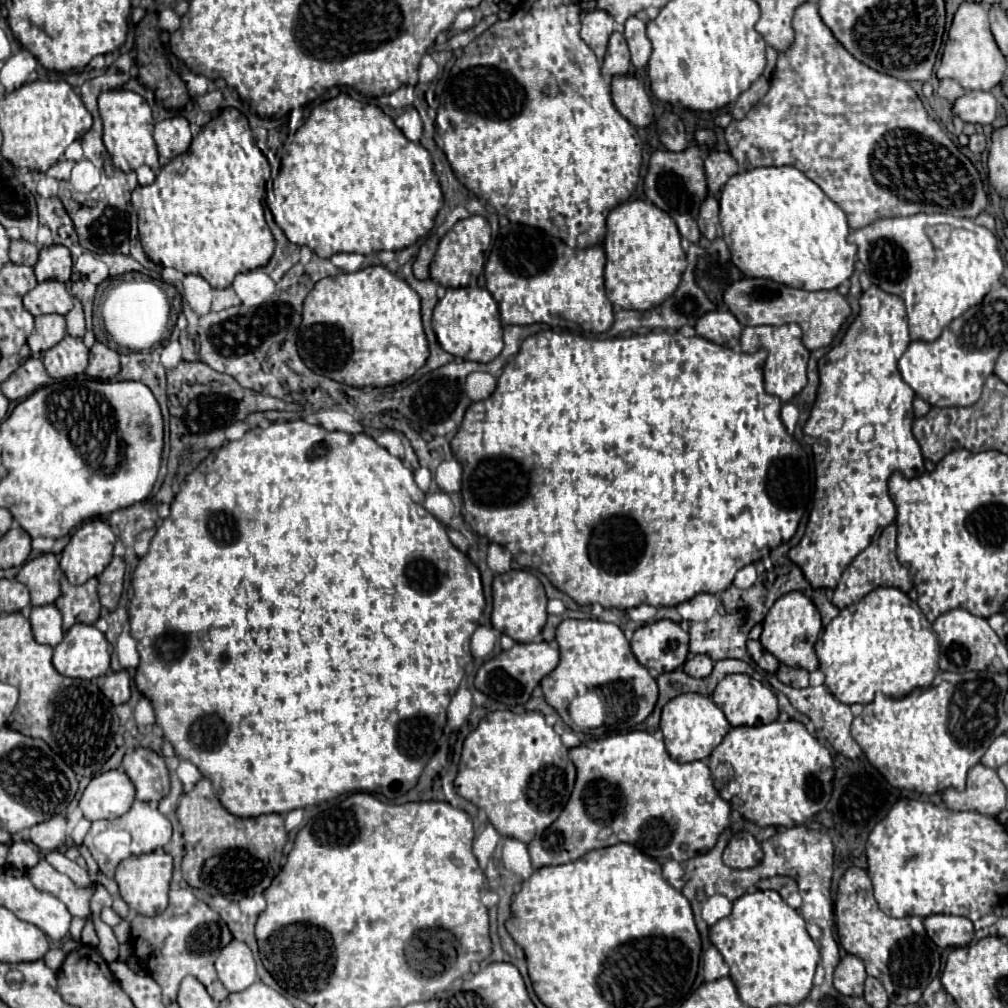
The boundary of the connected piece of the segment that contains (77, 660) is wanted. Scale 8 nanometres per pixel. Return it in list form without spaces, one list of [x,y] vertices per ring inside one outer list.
[[[73,625],[53,651],[53,665],[65,677],[93,679],[109,673],[109,641],[95,625]]]

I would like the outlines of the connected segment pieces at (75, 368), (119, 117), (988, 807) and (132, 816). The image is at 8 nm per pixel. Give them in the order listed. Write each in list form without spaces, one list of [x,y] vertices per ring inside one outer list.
[[[65,335],[55,347],[45,353],[43,365],[51,377],[63,379],[83,373],[87,367],[87,357],[89,349],[83,345],[83,341],[79,337]]]
[[[115,89],[99,95],[99,113],[103,121],[103,143],[121,171],[135,171],[141,165],[149,165],[157,171],[161,165],[157,161],[157,147],[153,141],[153,115],[147,101],[135,91]]]
[[[975,765],[967,775],[967,789],[945,789],[943,801],[953,811],[977,811],[995,817],[1007,807],[1007,787],[997,777],[997,771],[985,765]]]
[[[135,801],[133,807],[111,821],[93,821],[87,837],[85,837],[85,845],[91,851],[93,859],[99,863],[101,873],[105,873],[107,877],[115,875],[117,865],[131,857],[131,855],[143,855],[143,853],[151,853],[157,847],[163,847],[167,841],[171,839],[171,823],[169,819],[159,813],[157,807],[153,807],[151,803],[143,803],[143,801]]]

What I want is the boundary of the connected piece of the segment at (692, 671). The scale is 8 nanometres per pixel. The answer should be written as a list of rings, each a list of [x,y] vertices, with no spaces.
[[[695,655],[685,661],[683,671],[695,679],[703,679],[713,671],[713,661],[709,659],[709,655]]]

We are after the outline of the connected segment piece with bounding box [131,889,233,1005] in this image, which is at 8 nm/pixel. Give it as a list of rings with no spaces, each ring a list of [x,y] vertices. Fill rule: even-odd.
[[[177,889],[169,895],[169,907],[155,915],[133,915],[131,919],[131,943],[135,945],[135,953],[149,975],[161,985],[163,1001],[169,1005],[177,997],[177,989],[183,977],[193,975],[203,985],[209,985],[217,979],[215,961],[223,947],[233,941],[233,935],[227,923],[213,911],[207,903],[199,901],[191,891]]]

